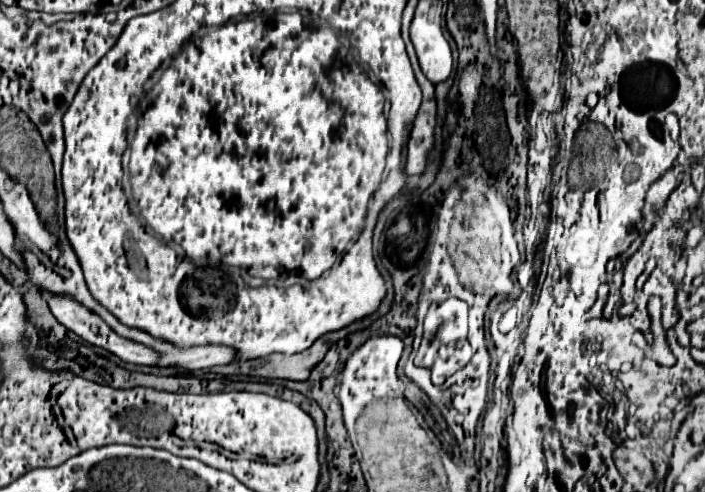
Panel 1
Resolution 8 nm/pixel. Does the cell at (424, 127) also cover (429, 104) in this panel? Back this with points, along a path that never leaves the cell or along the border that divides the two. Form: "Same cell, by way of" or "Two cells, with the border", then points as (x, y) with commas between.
Same cell, by way of (423, 126)

